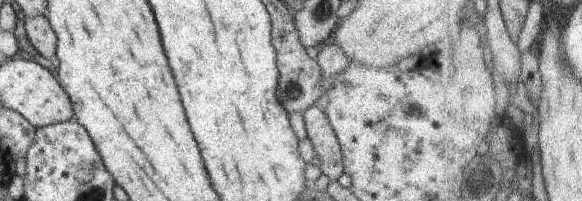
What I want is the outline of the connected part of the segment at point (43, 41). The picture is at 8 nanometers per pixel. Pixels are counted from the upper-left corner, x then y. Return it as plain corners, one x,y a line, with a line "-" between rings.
46,16
26,18
24,28
26,38
31,42
31,46
42,57
54,61
56,57
57,38

